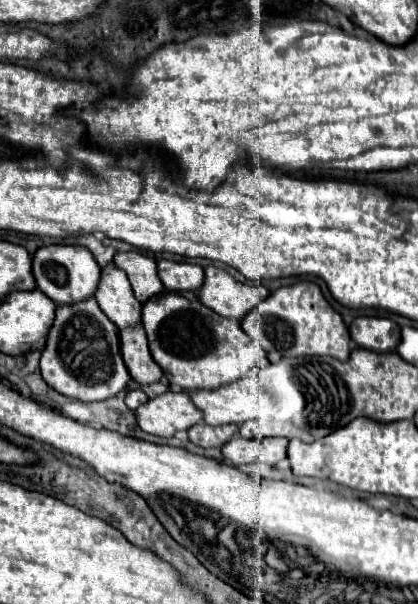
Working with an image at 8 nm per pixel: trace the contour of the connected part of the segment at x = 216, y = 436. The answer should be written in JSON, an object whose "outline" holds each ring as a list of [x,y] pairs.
{"outline":[[[197,423],[189,429],[189,439],[199,445],[199,447],[221,447],[225,445],[231,437],[235,437],[239,431],[237,425],[207,425],[207,423]]]}

